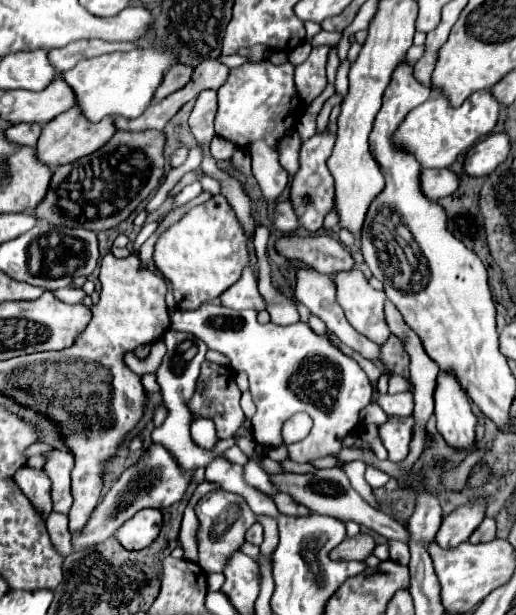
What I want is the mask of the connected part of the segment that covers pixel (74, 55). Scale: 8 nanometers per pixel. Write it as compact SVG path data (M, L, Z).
M90 39L90 41L74 41L62 49L54 49L48 53L48 57L50 57L50 63L58 69L58 73L66 73L80 59L114 53L114 51L130 51L130 49L134 49L132 43L108 43L108 41Z

